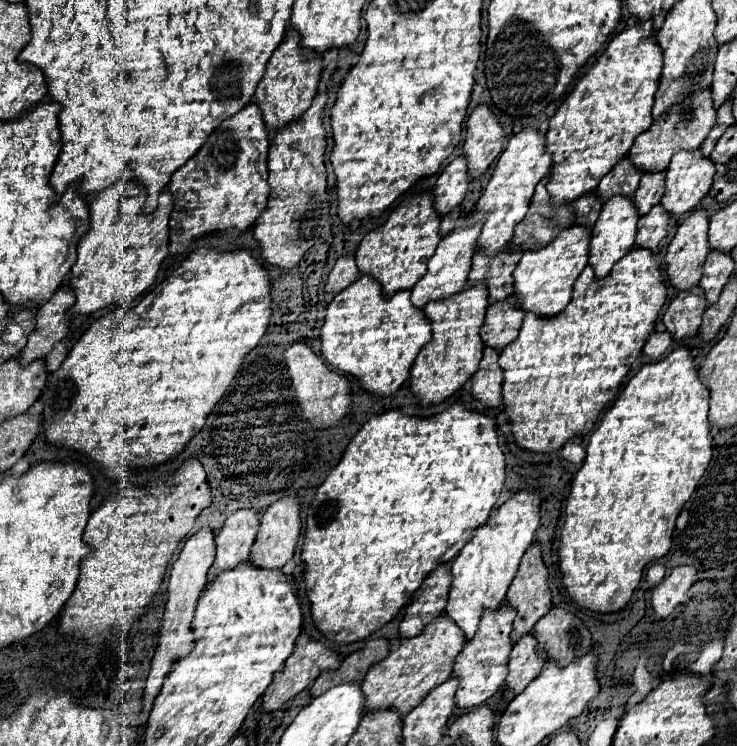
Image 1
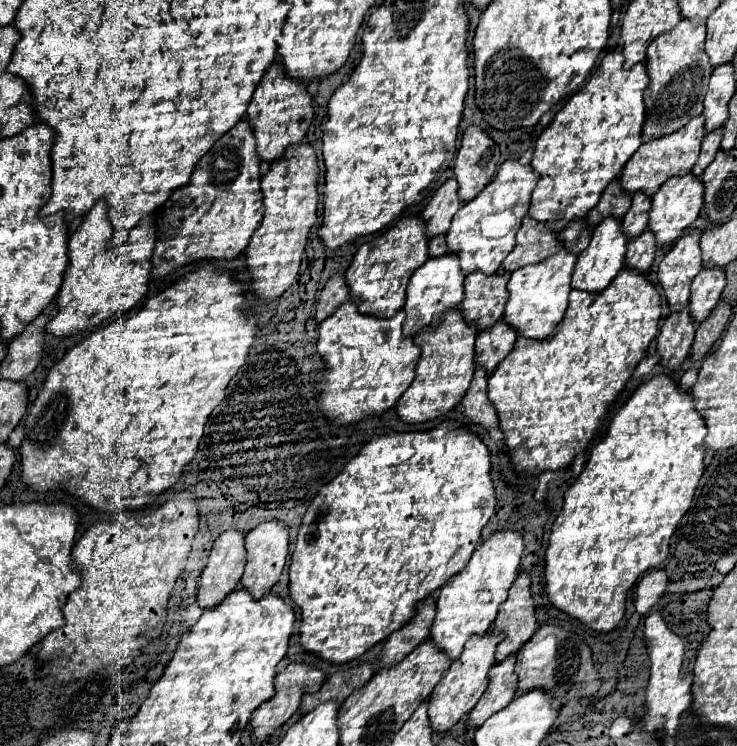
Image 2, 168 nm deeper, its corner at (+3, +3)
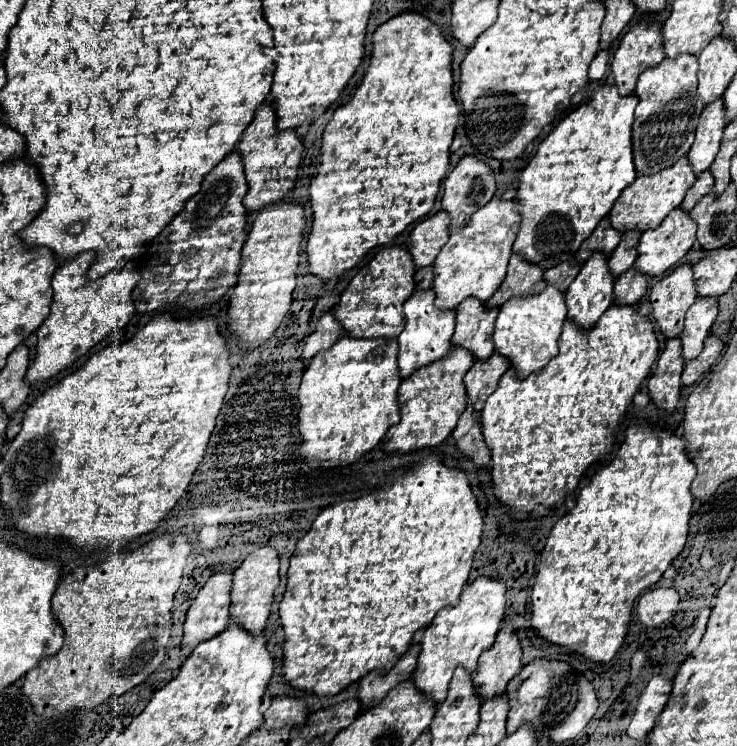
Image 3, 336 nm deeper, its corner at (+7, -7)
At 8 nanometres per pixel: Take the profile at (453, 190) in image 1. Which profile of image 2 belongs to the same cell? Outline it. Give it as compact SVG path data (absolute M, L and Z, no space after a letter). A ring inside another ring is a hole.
M448 178L432 196L432 200L426 204L422 218L428 228L428 238L434 238L438 234L446 234L450 228L450 220L456 214L456 210L462 208L462 200L458 198L458 182L454 178Z

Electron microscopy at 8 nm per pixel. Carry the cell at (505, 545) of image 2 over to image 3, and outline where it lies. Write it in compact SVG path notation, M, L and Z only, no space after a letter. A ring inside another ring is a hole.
M480 576L472 584L464 586L460 602L456 606L442 608L436 614L434 622L424 630L422 650L414 672L414 684L424 696L430 696L436 706L444 702L456 666L464 666L472 674L476 670L480 654L494 644L504 618L504 592L504 582Z

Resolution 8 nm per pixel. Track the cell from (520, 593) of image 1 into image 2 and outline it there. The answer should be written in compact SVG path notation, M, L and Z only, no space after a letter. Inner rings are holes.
M520 572L508 592L506 602L500 604L498 616L494 620L494 632L506 632L506 640L498 644L496 662L504 660L508 654L518 652L526 640L538 630L536 606L530 590L530 574Z

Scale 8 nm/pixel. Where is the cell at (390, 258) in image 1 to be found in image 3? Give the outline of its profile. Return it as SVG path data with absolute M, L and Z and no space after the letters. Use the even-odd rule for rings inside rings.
M390 246L380 250L368 266L364 266L344 290L340 302L332 310L336 320L350 338L396 338L402 332L402 307L408 296L414 294L414 262L408 250Z

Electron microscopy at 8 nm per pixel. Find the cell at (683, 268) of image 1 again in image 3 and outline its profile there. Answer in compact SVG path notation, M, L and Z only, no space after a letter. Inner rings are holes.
M684 264L668 272L650 292L652 320L658 322L666 338L678 338L684 330L684 314L698 298L692 266Z

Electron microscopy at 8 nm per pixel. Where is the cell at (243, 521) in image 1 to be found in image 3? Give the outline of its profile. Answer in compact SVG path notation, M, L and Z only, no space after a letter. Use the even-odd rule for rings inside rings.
M218 572L210 576L210 580L204 584L188 608L182 646L188 646L192 650L196 644L218 636L230 626L230 588L230 572Z

